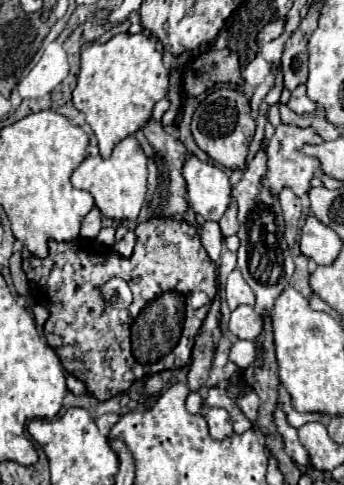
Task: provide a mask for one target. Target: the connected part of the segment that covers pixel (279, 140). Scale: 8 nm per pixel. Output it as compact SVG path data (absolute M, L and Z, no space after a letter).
M280 124L276 128L276 132L270 138L268 148L266 148L266 154L268 154L268 172L264 174L264 186L268 188L268 192L272 196L278 196L284 186L290 188L298 198L302 198L310 190L310 180L312 180L314 172L318 170L320 162L318 162L318 158L312 158L312 156L306 156L306 154L300 152L300 148L306 142L320 144L324 140L314 132L314 128L296 128L296 126L289 124Z

